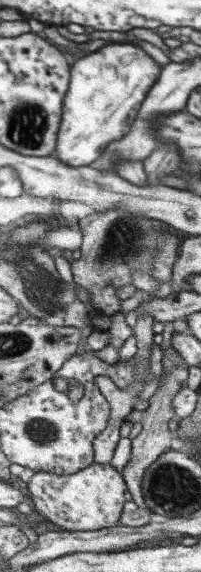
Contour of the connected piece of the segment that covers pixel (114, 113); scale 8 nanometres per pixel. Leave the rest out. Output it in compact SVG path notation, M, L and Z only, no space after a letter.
M134 41L117 43L117 45L113 45L113 43L109 42L107 47L101 46L94 52L86 53L85 56L73 62L73 83L69 83L69 99L65 99L65 123L61 123L61 143L57 143L57 155L55 155L54 158L60 163L63 163L66 167L89 166L91 161L95 161L95 159L103 153L103 149L105 149L105 145L107 145L109 141L115 141L115 139L119 140L124 137L137 115L137 110L140 109L141 102L147 97L149 89L152 89L151 83L157 81L159 77L159 67L155 65L155 61L153 61L148 54L143 52L140 47L135 45Z

